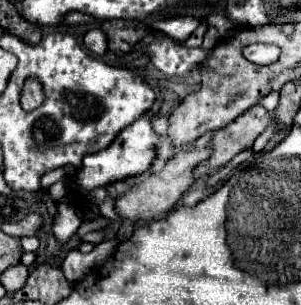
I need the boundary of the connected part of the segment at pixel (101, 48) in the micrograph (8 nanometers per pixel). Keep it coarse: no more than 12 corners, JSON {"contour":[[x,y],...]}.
{"contour":[[91,29],[83,45],[95,55],[107,53],[107,37],[101,29]]}

